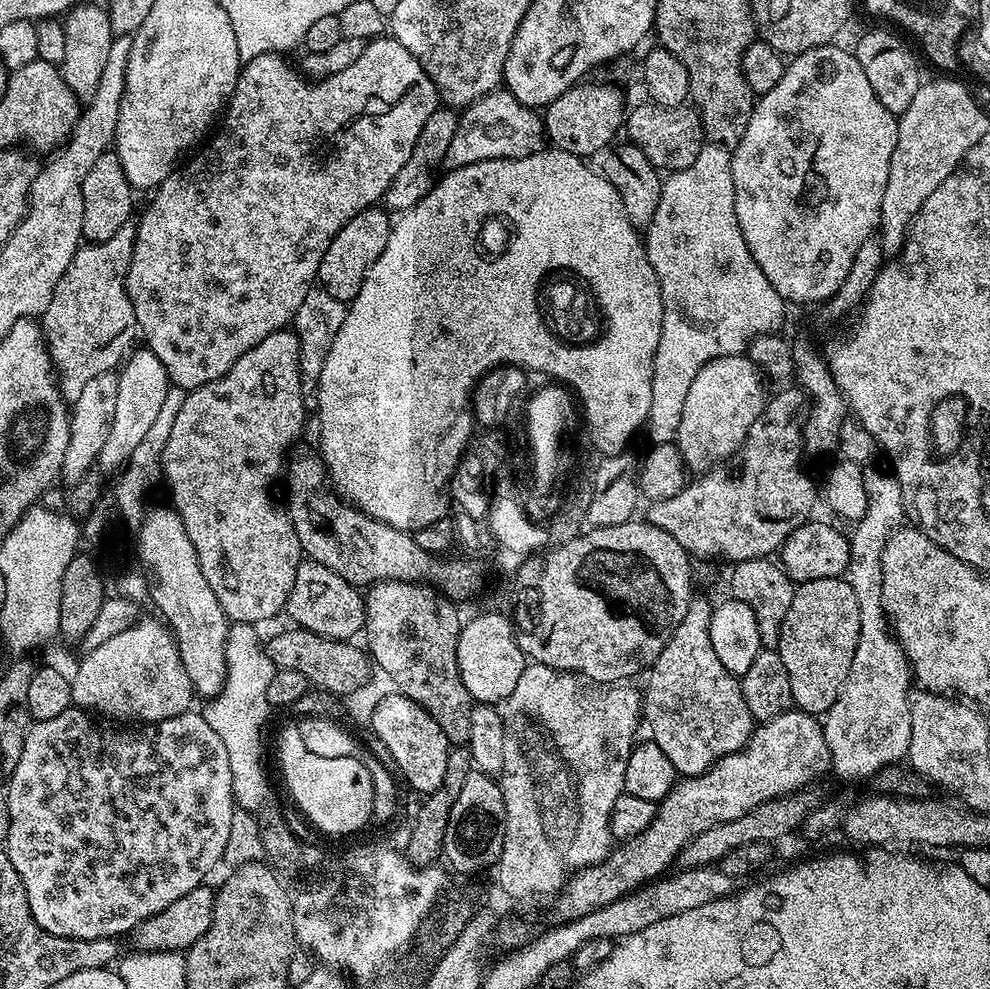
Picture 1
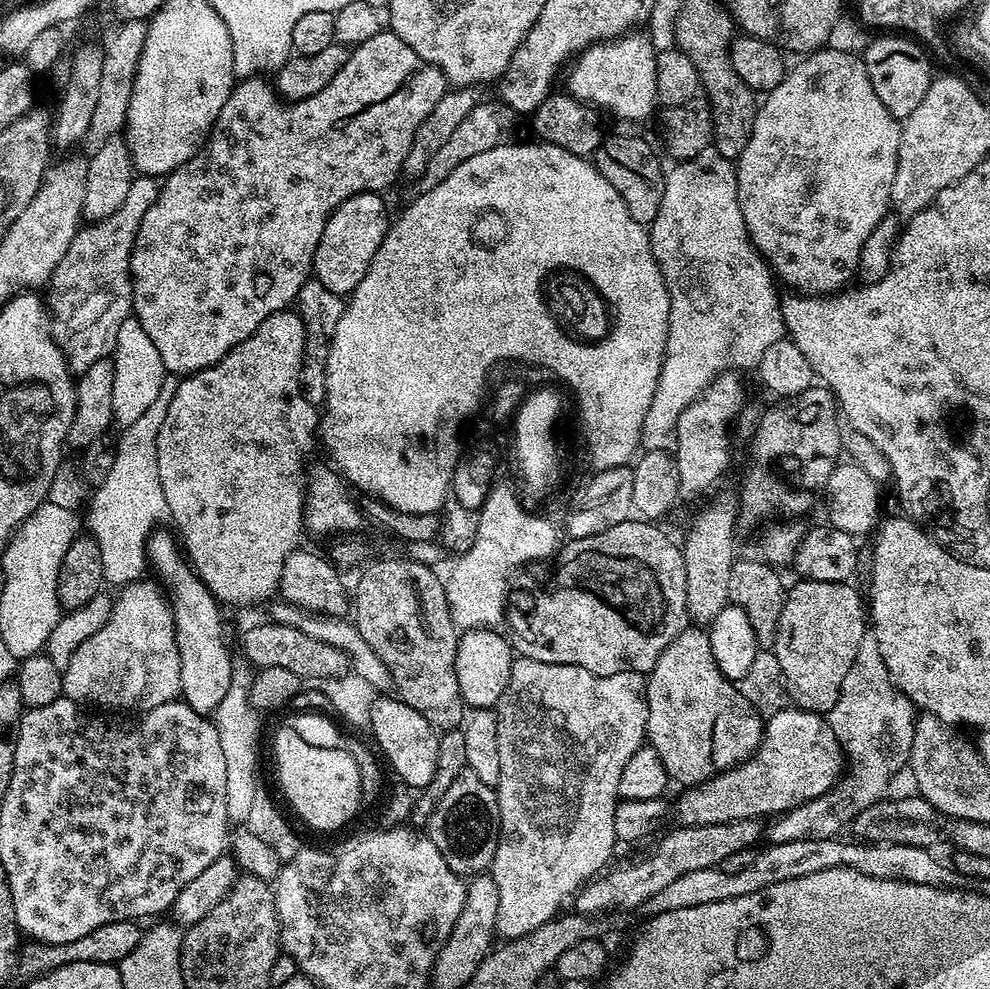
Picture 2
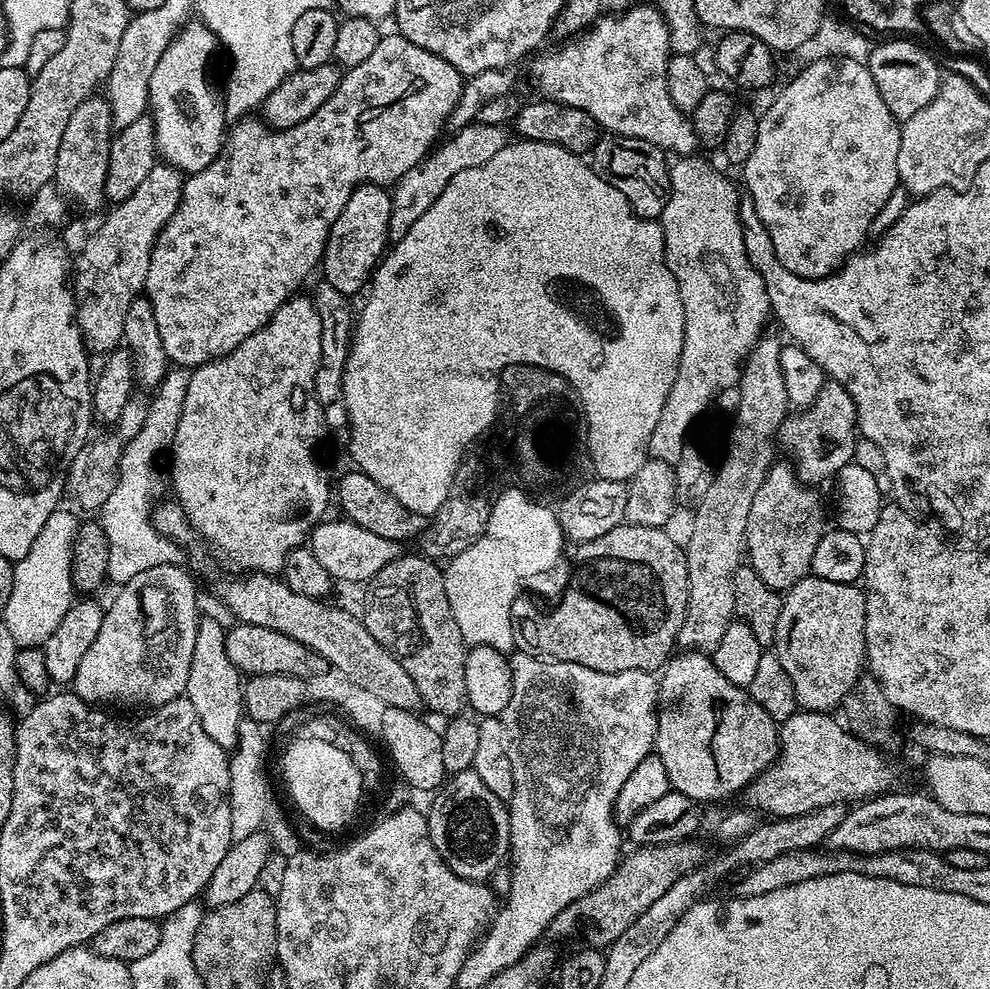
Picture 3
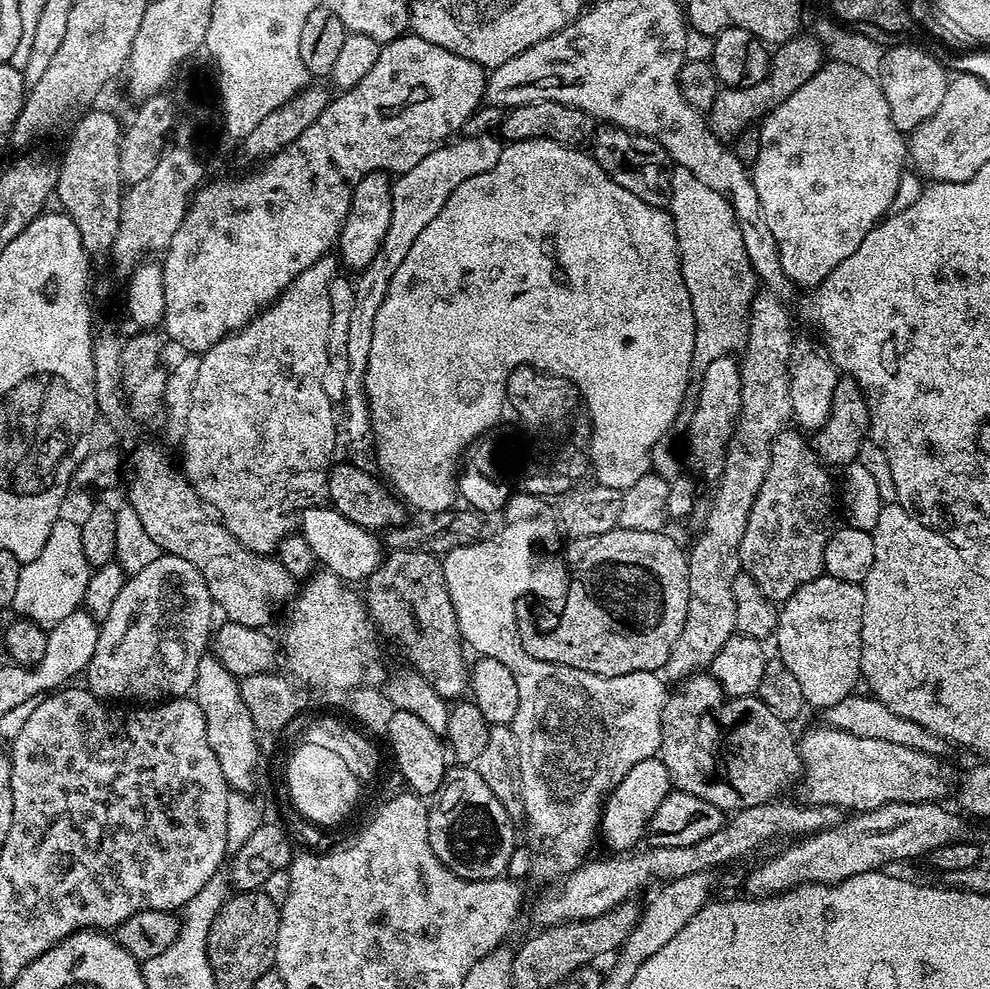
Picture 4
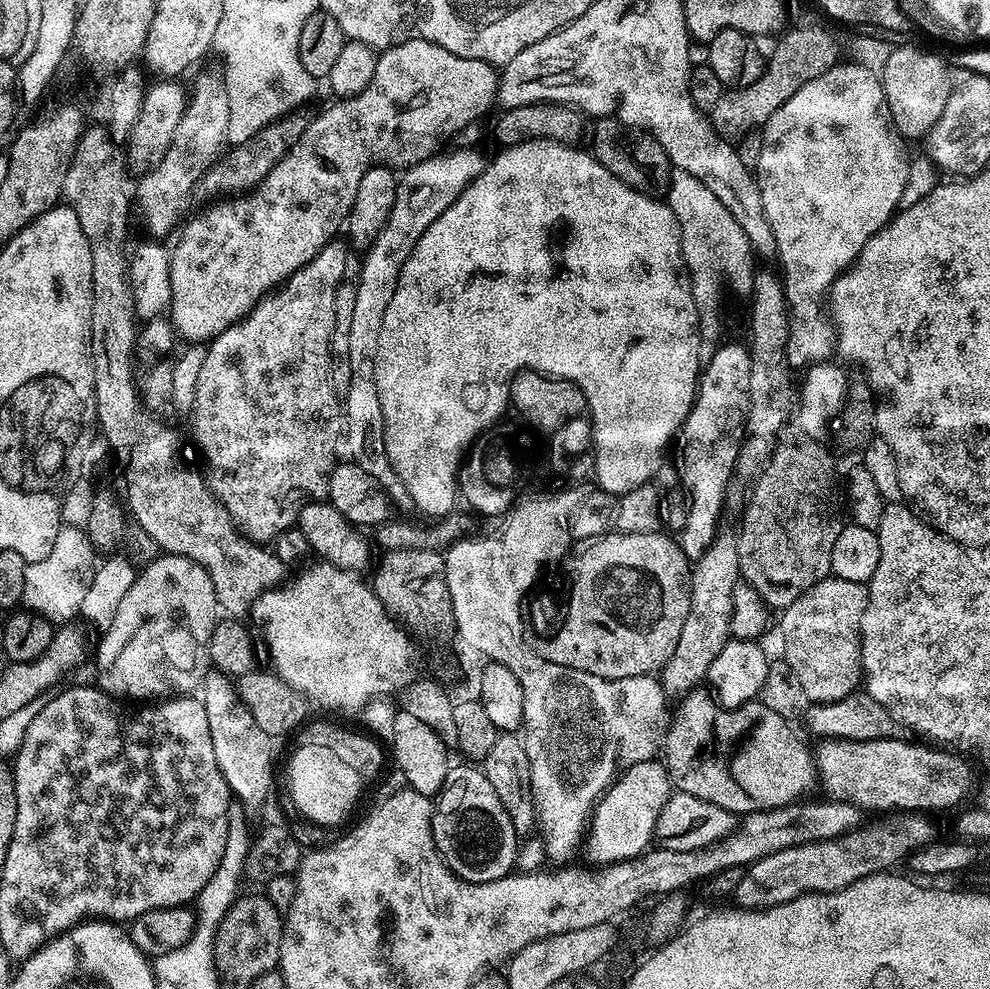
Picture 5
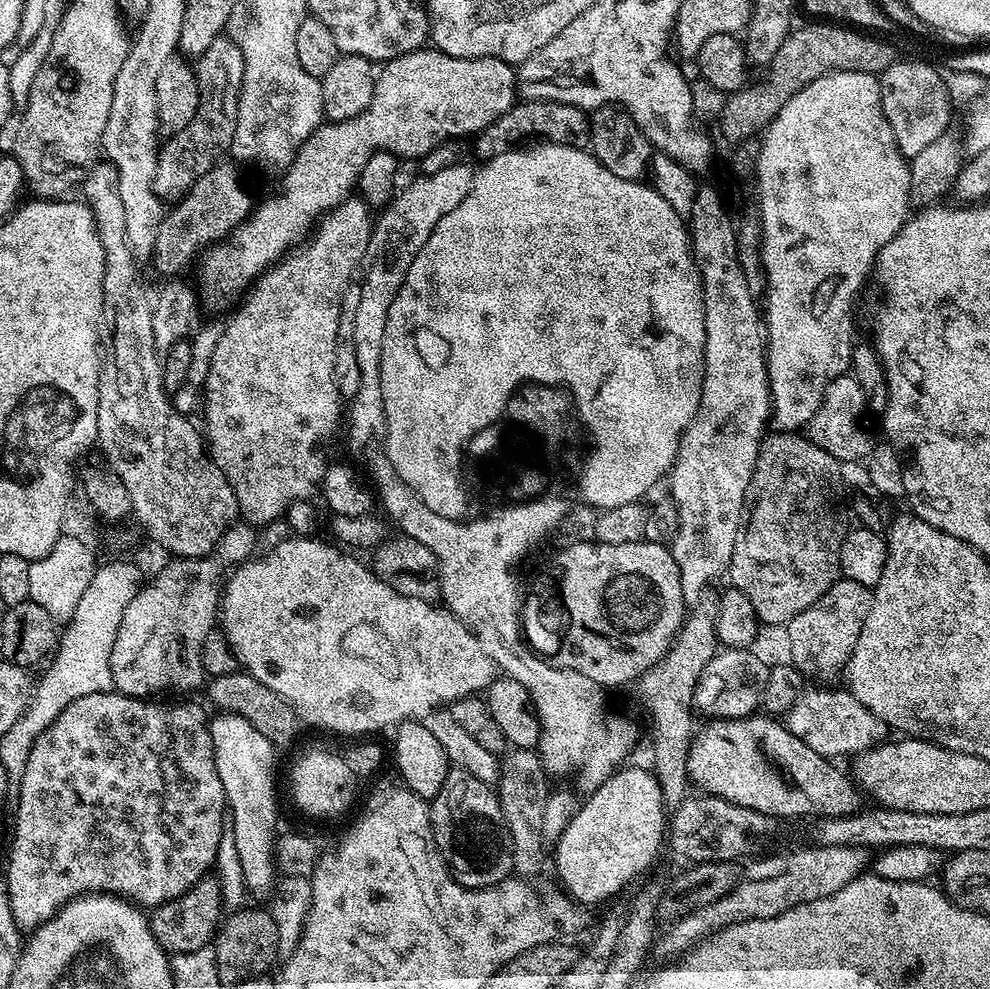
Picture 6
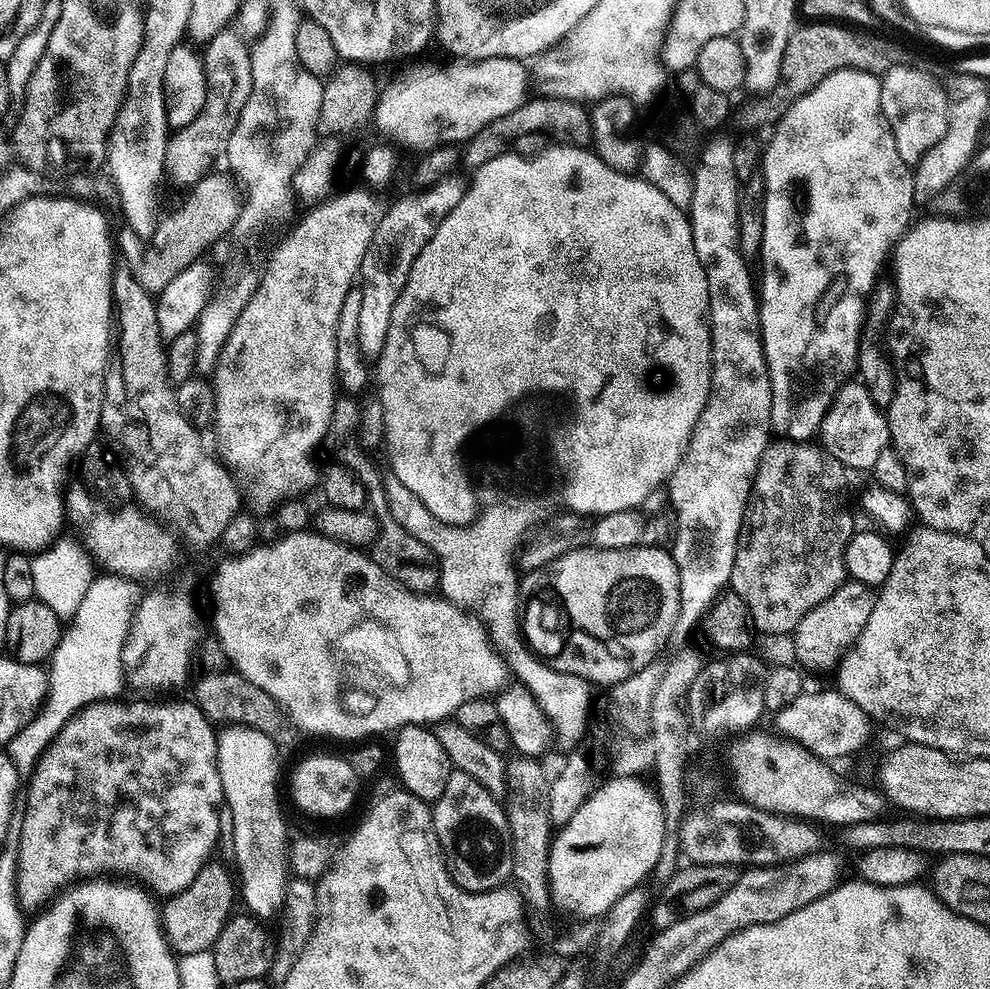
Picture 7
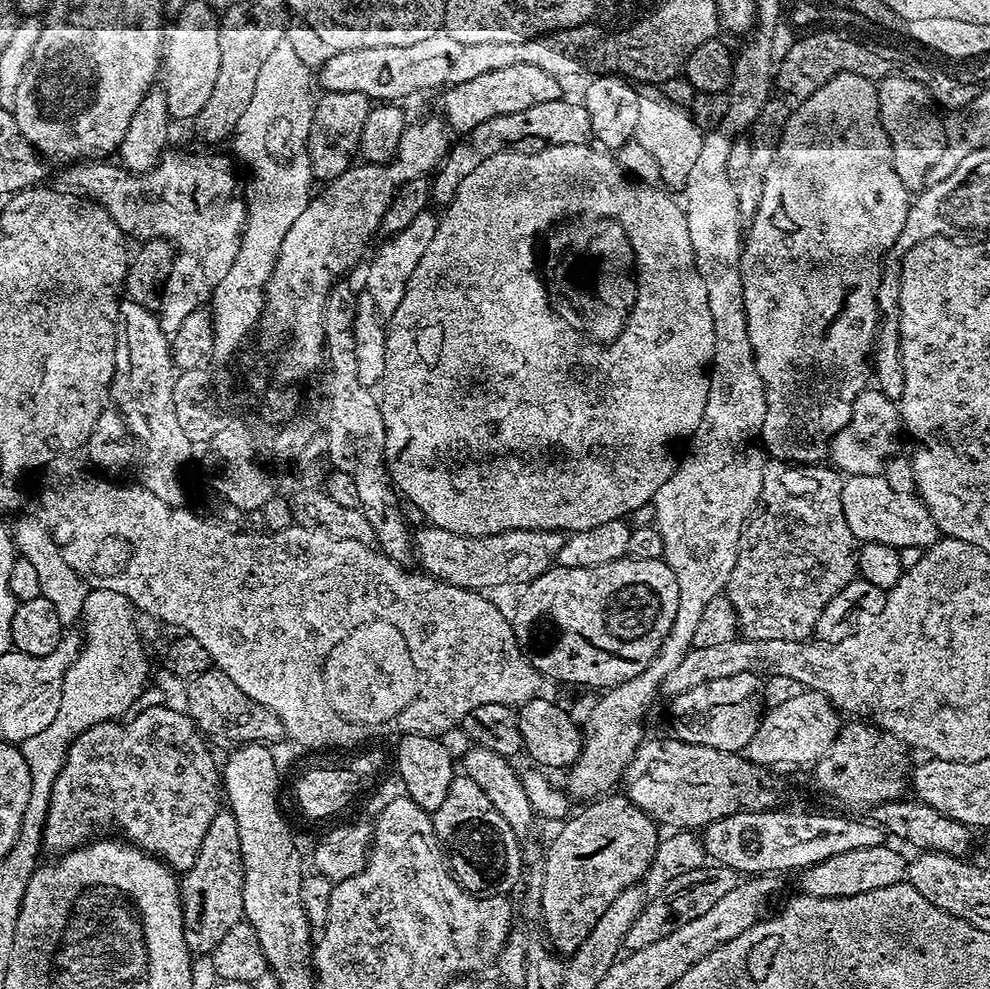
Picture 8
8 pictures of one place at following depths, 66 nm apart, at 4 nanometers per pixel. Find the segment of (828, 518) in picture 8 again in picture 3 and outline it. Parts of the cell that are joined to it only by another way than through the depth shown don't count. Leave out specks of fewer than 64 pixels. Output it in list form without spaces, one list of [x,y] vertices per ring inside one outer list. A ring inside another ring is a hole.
[[[773,463],[762,486],[758,486],[758,494],[754,494],[750,518],[746,518],[744,550],[747,567],[754,569],[766,586],[781,594],[811,573],[814,546],[818,546],[826,531],[824,504],[819,494],[807,488],[812,486],[805,483],[798,472],[797,476],[790,465]]]

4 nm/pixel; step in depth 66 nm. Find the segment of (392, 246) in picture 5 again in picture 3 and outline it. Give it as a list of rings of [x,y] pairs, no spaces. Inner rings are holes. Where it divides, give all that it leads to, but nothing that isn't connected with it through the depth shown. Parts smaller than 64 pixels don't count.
[[[479,122],[455,129],[448,141],[445,139],[439,146],[433,147],[419,164],[414,165],[406,174],[402,174],[402,178],[396,181],[390,192],[392,205],[388,227],[389,241],[395,242],[404,237],[406,230],[410,230],[410,226],[414,226],[414,222],[418,222],[418,218],[422,218],[422,214],[426,214],[426,210],[434,206],[438,194],[446,190],[454,174],[462,174],[462,170],[470,170],[470,166],[482,166],[490,162],[490,158],[494,158],[494,154],[498,154],[498,150],[502,150],[504,145],[509,143],[510,136],[504,132],[507,131],[501,126]]]

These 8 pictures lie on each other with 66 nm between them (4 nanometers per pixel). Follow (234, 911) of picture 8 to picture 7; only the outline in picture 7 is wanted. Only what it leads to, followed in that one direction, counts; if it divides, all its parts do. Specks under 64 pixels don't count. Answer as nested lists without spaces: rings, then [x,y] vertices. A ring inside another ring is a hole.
[[[209,862],[202,866],[198,878],[178,894],[167,897],[162,904],[164,936],[177,957],[207,952],[216,945],[218,934],[233,915],[232,903],[238,900],[238,884],[233,873],[224,864]]]

